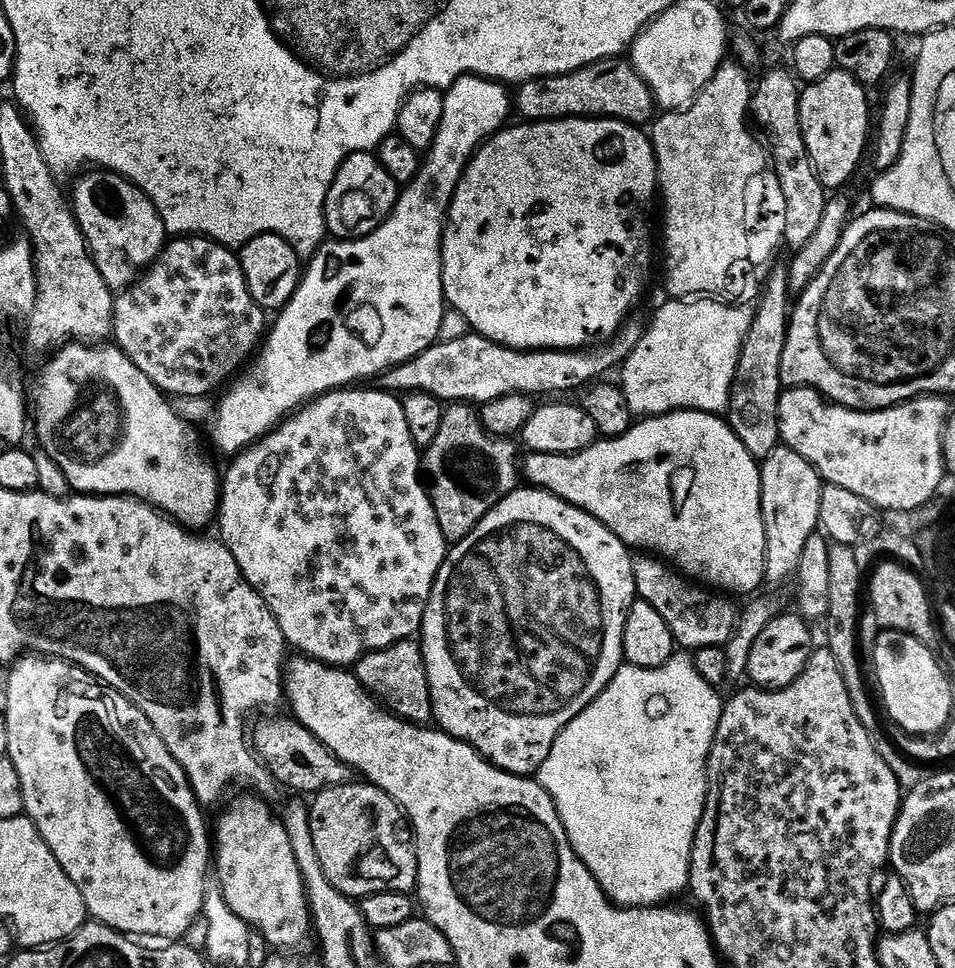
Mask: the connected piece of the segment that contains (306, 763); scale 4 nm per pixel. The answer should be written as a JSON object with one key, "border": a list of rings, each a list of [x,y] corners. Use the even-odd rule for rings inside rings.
{"border":[[[295,715],[272,716],[264,720],[254,732],[254,748],[259,757],[284,784],[290,784],[298,792],[319,794],[325,788],[337,788],[353,779],[354,772],[331,752],[319,738]]]}

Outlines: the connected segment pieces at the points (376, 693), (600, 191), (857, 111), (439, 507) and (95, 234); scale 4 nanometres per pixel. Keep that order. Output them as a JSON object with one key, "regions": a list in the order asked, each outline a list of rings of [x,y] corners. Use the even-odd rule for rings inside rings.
{"regions":[[[[415,639],[400,640],[389,648],[367,652],[356,661],[354,674],[373,697],[383,701],[401,720],[424,726],[433,719],[432,687],[428,681],[428,667],[424,664],[424,649]]],[[[573,116],[519,123],[501,128],[495,136],[480,145],[464,177],[460,179],[460,185],[456,187],[444,229],[444,294],[447,303],[462,313],[479,335],[512,348],[580,350],[593,342],[607,342],[633,315],[632,304],[643,298],[648,275],[652,272],[652,207],[655,204],[657,207],[660,183],[655,143],[640,126],[619,118]]],[[[833,70],[803,89],[800,97],[800,116],[805,142],[809,146],[817,174],[828,190],[843,189],[840,187],[859,170],[864,147],[867,144],[869,147],[868,92],[869,89],[865,85],[843,70]]],[[[452,402],[444,409],[442,426],[434,442],[427,445],[422,456],[422,468],[426,473],[427,483],[430,485],[432,505],[436,507],[438,520],[444,531],[444,537],[450,542],[466,538],[506,498],[511,492],[515,492],[522,480],[522,456],[516,453],[515,439],[506,436],[496,436],[484,424],[481,413],[471,403]]],[[[88,170],[85,172],[88,173],[80,180],[80,189],[76,192],[76,200],[74,196],[74,211],[79,219],[80,228],[83,229],[88,239],[88,245],[92,249],[96,263],[100,265],[104,276],[108,279],[108,285],[113,290],[123,290],[136,283],[141,270],[155,264],[156,259],[164,250],[164,245],[170,239],[170,228],[157,201],[153,197],[152,201],[144,193],[147,191],[129,177],[111,170]]]]}

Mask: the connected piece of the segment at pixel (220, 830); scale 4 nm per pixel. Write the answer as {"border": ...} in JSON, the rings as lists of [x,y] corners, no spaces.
{"border":[[[240,796],[228,809],[224,812],[224,817],[220,820],[220,825],[215,825],[214,828],[214,842],[219,845],[218,852],[220,854],[220,868],[228,877],[224,880],[224,889],[222,895],[227,900],[229,906],[232,907],[233,912],[244,921],[245,924],[256,928],[273,944],[276,948],[296,948],[308,936],[308,931],[311,933],[314,928],[313,915],[308,907],[308,894],[304,890],[304,879],[298,870],[298,862],[296,861],[296,847],[292,844],[292,835],[288,832],[288,826],[282,822],[279,815],[272,813],[272,808],[264,800],[259,800],[256,796]]]}

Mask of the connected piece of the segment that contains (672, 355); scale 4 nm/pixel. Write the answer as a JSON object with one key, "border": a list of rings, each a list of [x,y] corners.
{"border":[[[672,298],[664,304],[656,312],[656,317],[653,318],[652,324],[647,325],[644,337],[638,342],[638,346],[631,352],[627,360],[622,365],[622,373],[624,372],[624,380],[622,379],[622,387],[626,398],[630,402],[633,417],[636,418],[651,418],[653,416],[666,416],[669,412],[677,410],[695,410],[698,412],[710,412],[713,414],[723,413],[723,408],[727,409],[732,402],[732,383],[736,381],[736,371],[738,370],[738,362],[740,355],[744,349],[744,339],[752,325],[754,315],[753,309],[735,308],[732,304],[719,304],[716,300],[706,300],[707,298]]]}

